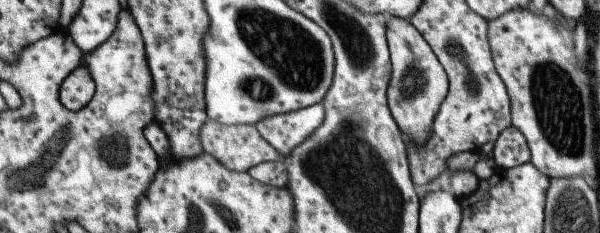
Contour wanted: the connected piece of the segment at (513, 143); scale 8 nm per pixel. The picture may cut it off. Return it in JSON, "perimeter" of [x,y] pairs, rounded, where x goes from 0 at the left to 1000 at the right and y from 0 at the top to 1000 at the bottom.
{"perimeter":[[[847,545],[825,614],[820,652],[827,721],[857,721],[883,695],[883,631],[863,545]]]}

